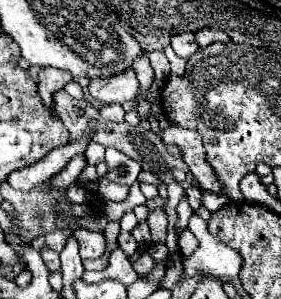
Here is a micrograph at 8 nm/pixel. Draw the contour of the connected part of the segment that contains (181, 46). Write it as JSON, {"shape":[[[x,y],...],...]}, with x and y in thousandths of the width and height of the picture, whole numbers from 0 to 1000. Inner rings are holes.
{"shape":[[[648,107],[648,114],[612,120],[612,161],[641,194],[669,201],[705,167],[705,147],[698,147],[698,127],[683,107]]]}

